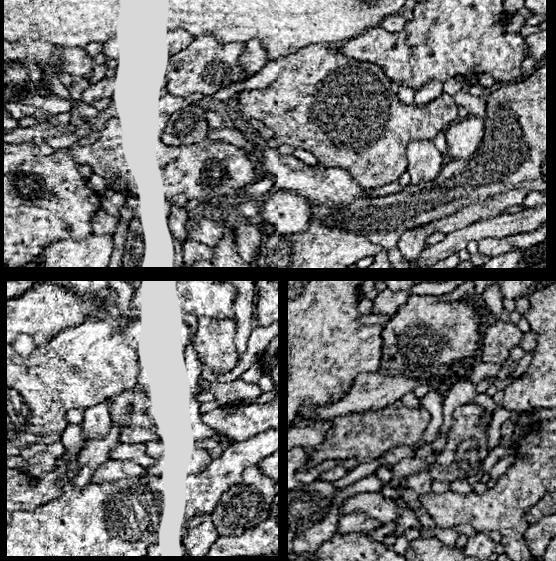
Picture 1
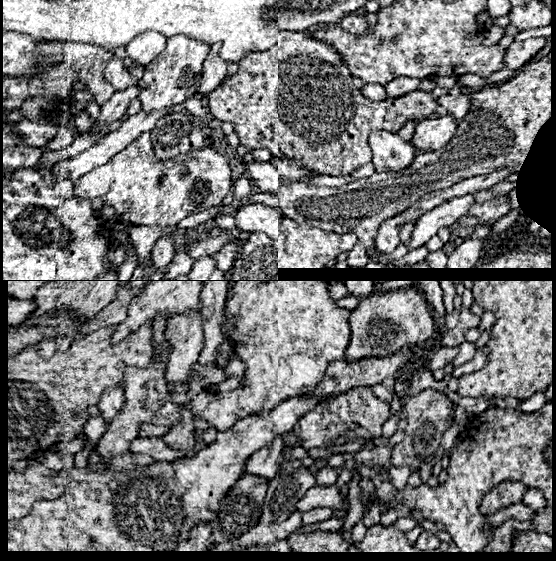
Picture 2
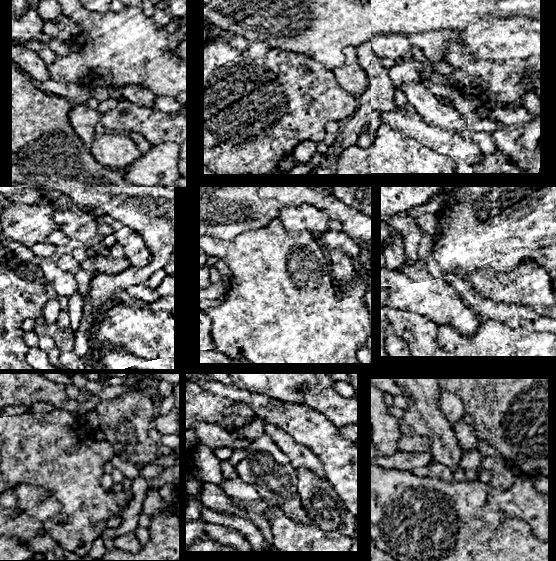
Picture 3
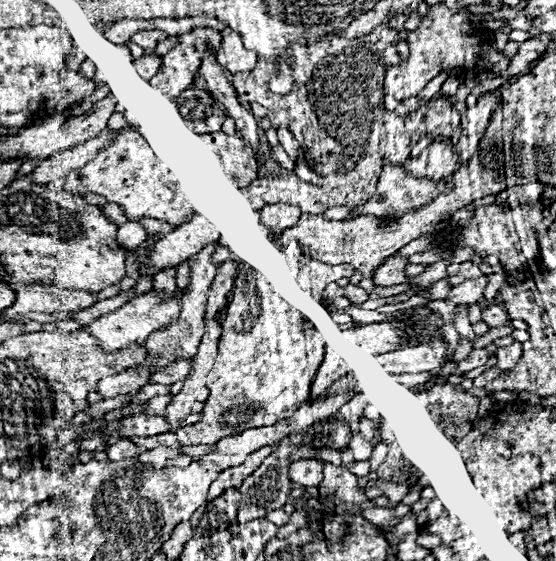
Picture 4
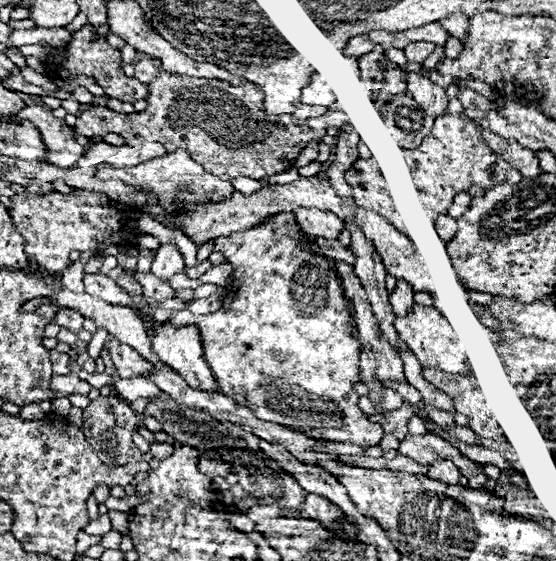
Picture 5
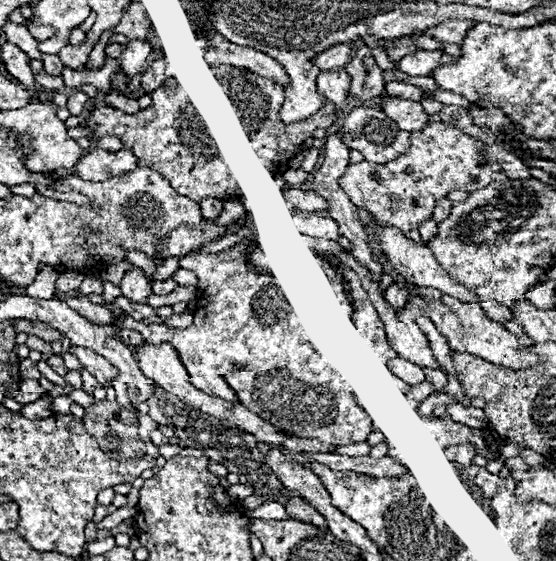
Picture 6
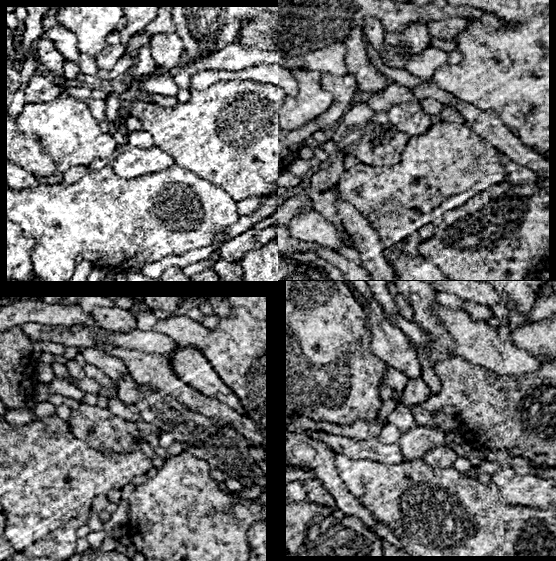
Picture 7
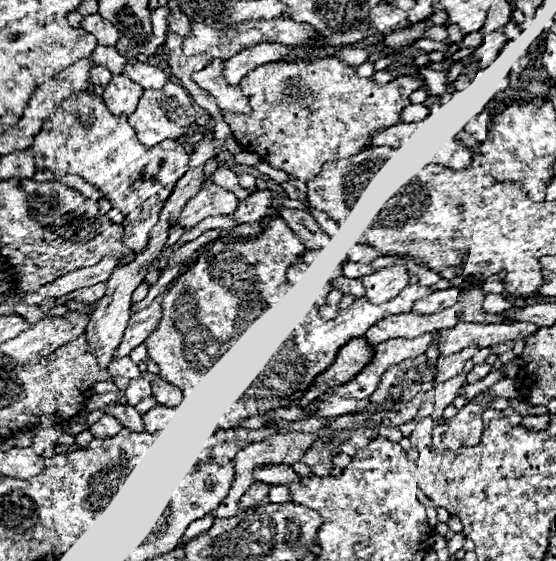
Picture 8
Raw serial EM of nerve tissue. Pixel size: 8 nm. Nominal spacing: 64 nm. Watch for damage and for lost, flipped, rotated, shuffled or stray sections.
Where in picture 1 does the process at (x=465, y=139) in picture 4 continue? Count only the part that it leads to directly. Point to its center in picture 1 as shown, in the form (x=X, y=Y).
(x=475, y=106)

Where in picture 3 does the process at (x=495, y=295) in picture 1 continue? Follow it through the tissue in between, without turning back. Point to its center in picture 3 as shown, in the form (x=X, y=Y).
(x=76, y=304)

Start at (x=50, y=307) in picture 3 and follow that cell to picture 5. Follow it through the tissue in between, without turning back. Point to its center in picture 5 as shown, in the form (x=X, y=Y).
(x=69, y=320)

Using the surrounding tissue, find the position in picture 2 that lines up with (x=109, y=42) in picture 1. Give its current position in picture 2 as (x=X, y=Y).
(x=137, y=45)

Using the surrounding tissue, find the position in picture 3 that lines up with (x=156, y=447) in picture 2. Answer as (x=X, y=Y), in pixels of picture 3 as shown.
(x=408, y=460)

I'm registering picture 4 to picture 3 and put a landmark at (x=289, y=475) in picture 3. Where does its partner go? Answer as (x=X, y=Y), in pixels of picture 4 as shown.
(x=244, y=493)

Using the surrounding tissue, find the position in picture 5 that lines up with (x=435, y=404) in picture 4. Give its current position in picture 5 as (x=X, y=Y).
(x=118, y=418)

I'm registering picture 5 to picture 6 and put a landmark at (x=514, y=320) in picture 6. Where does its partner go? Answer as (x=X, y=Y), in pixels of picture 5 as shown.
(x=500, y=318)

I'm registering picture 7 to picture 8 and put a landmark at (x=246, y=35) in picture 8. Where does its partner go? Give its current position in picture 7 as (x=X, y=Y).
(x=282, y=51)

